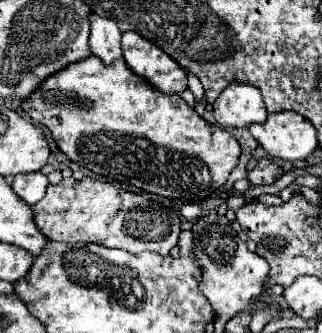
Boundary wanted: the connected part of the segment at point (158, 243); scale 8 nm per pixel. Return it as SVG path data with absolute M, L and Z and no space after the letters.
M67 178L57 186L47 186L45 196L31 206L37 228L49 238L59 242L93 242L107 248L123 248L131 254L145 250L167 256L177 244L181 232L179 206L183 202L163 196L145 196L121 190L109 182L93 178Z

